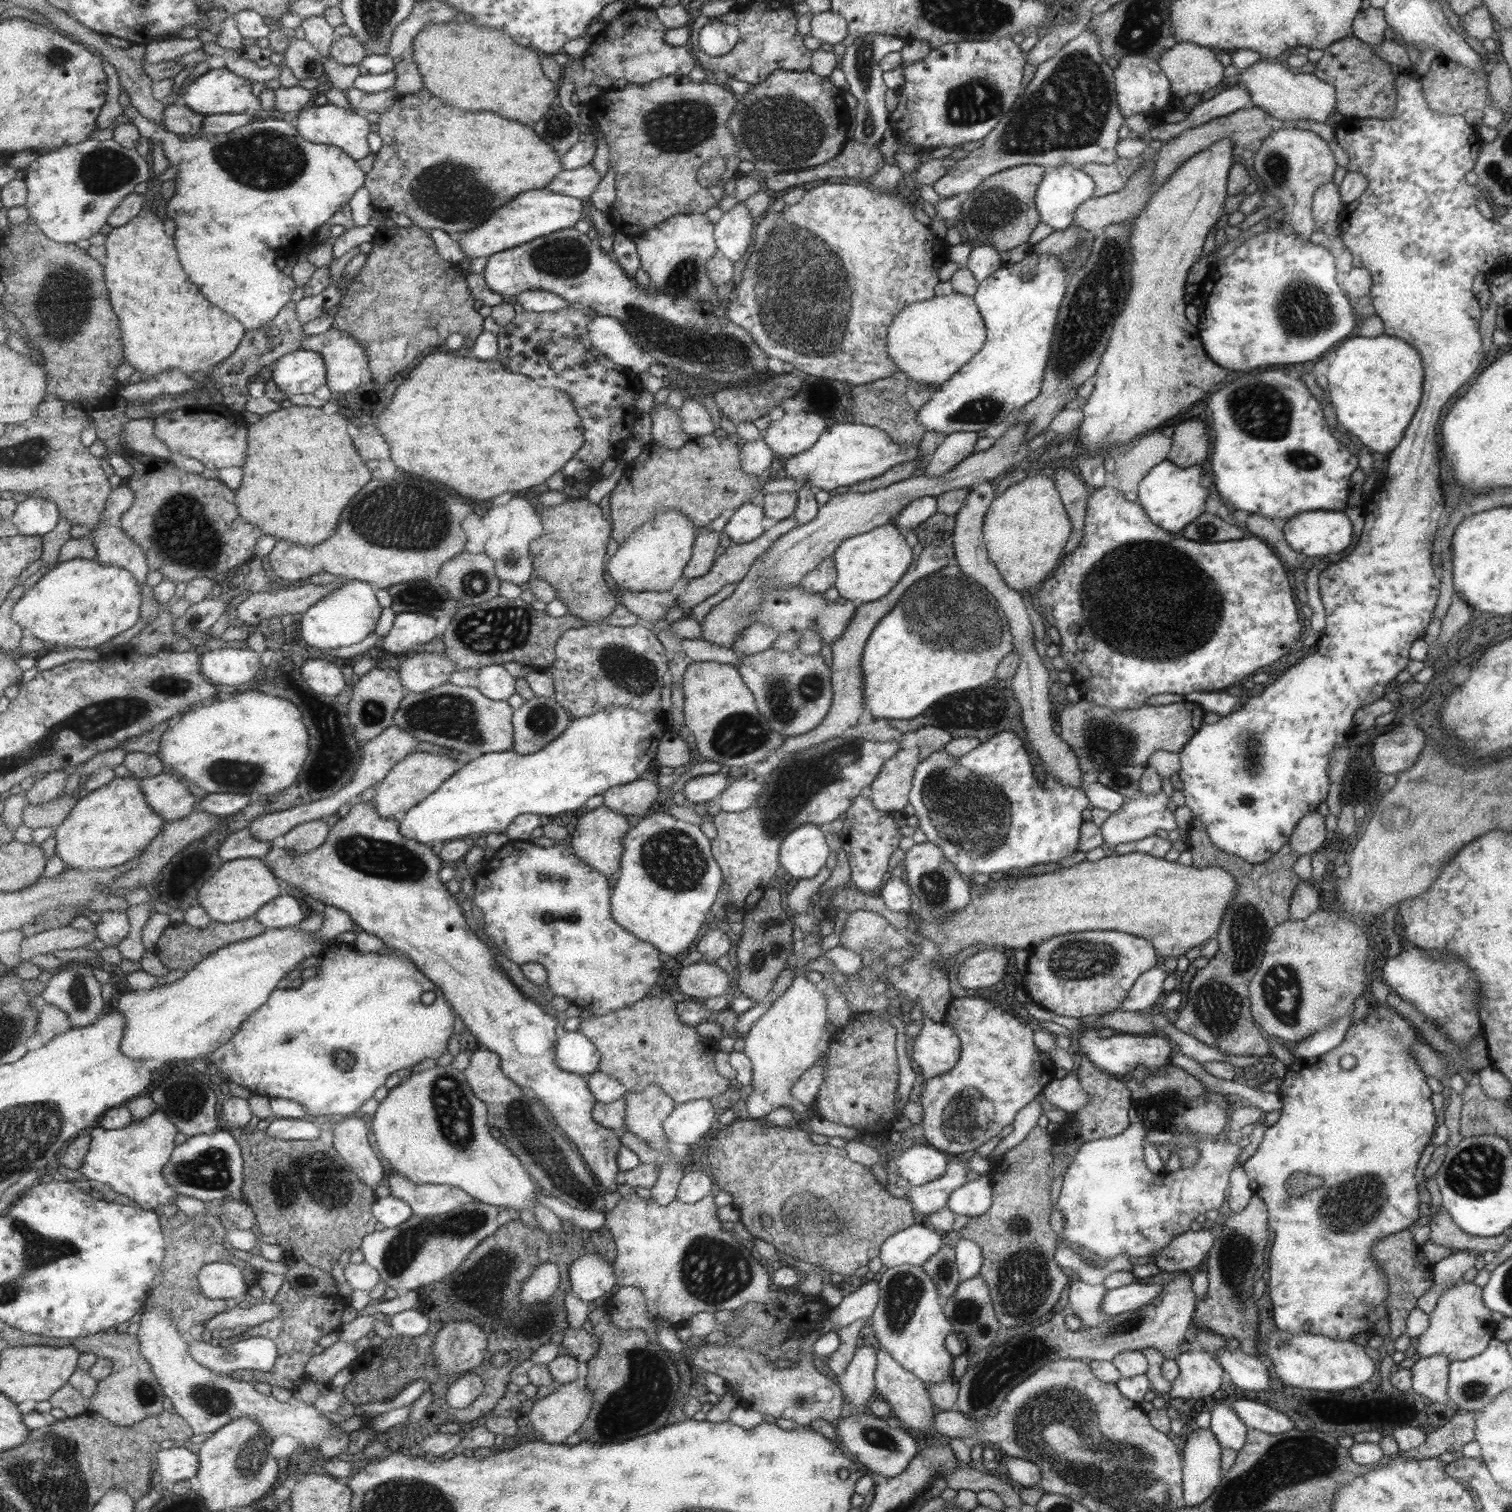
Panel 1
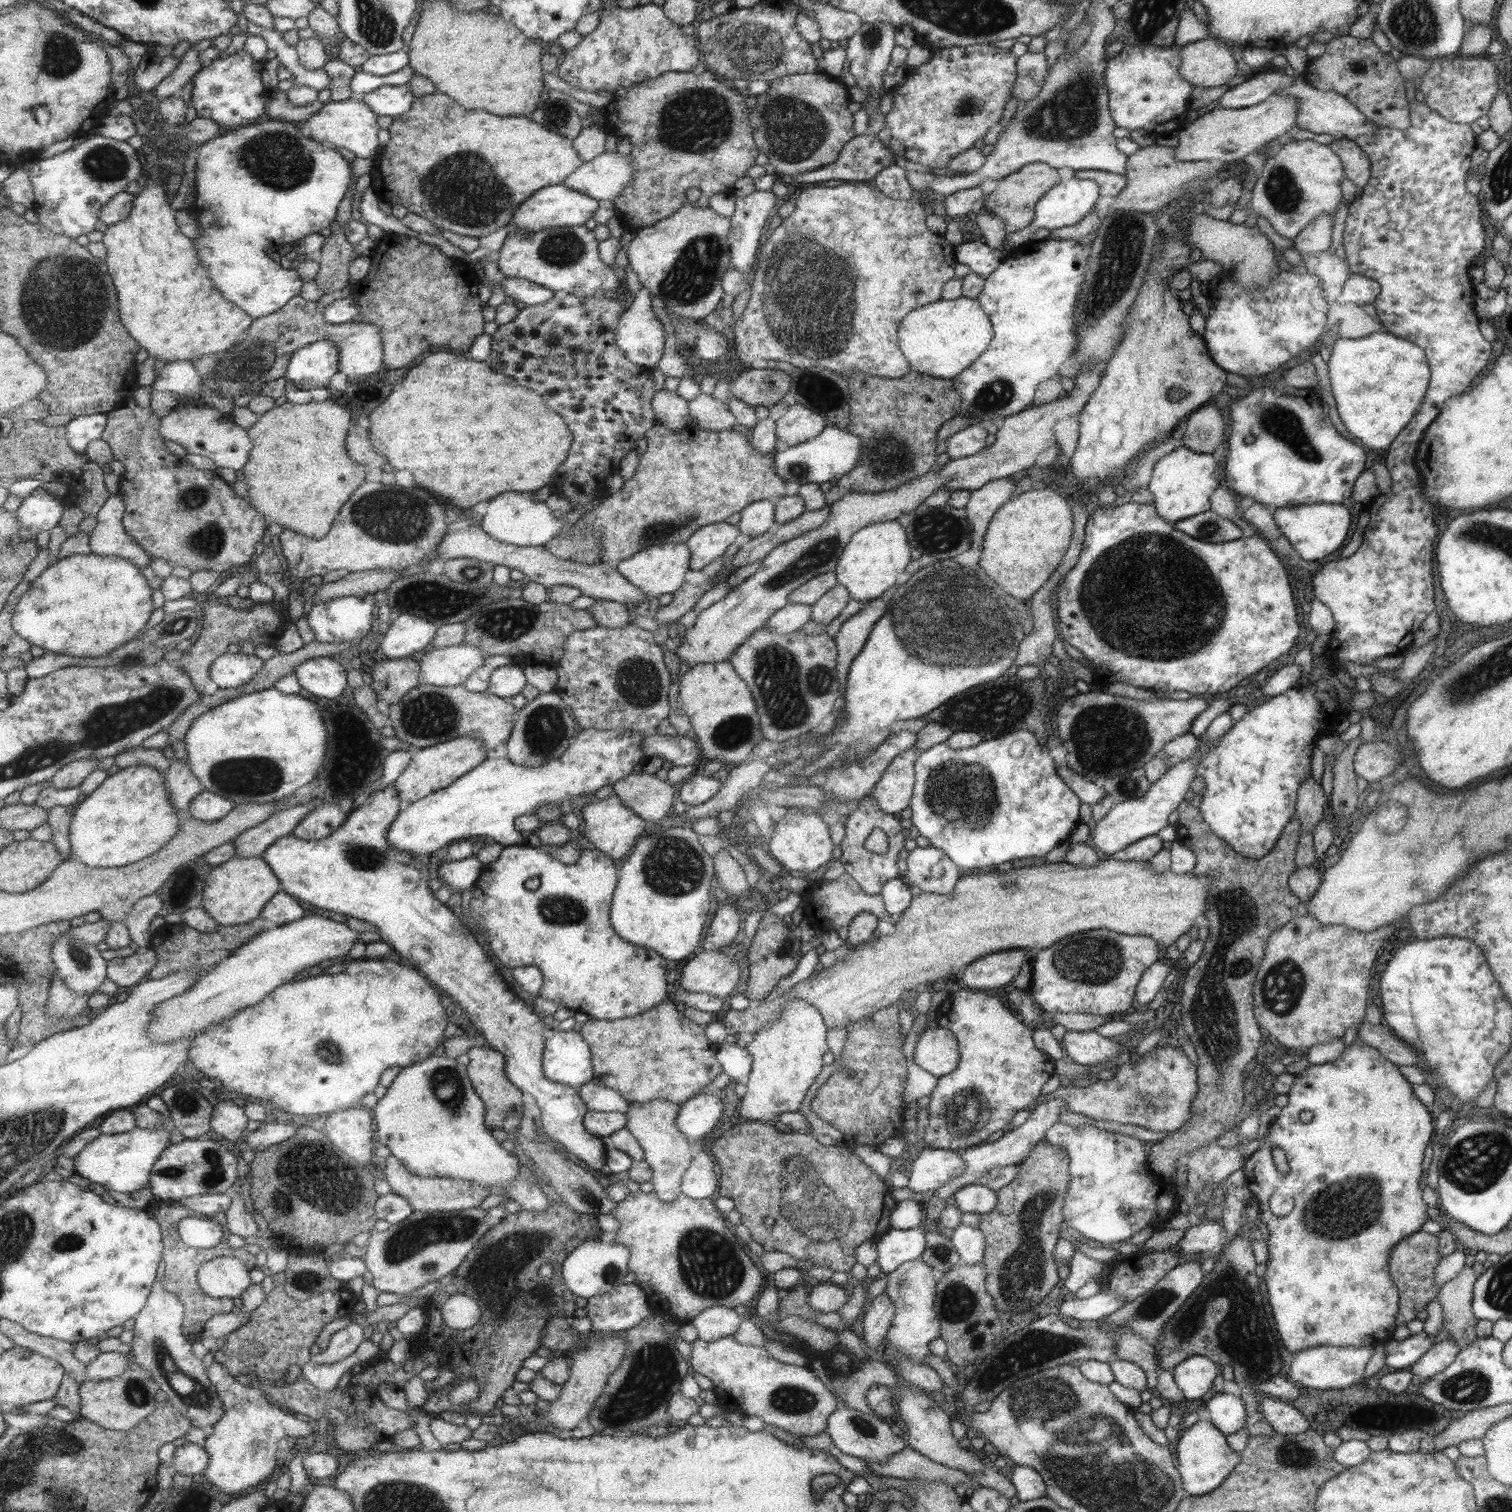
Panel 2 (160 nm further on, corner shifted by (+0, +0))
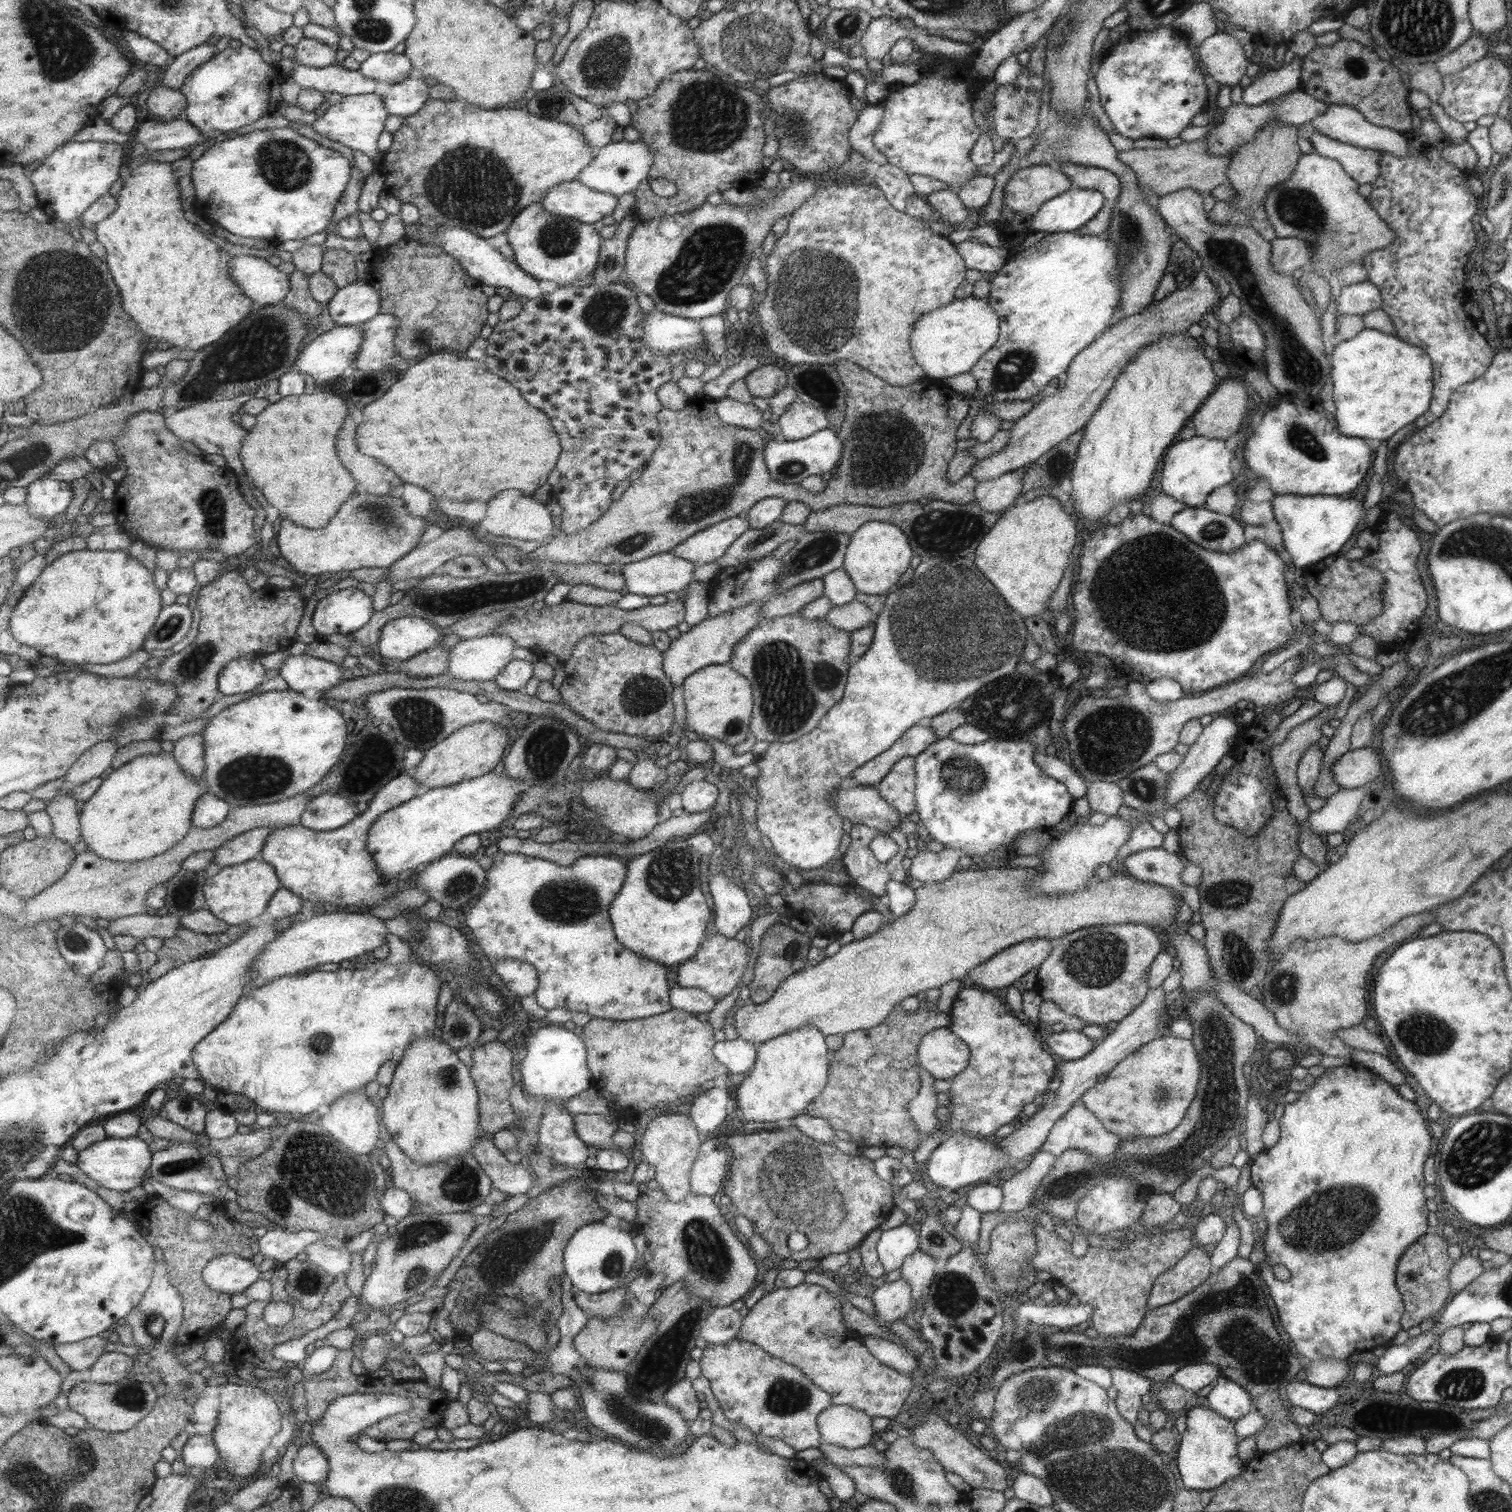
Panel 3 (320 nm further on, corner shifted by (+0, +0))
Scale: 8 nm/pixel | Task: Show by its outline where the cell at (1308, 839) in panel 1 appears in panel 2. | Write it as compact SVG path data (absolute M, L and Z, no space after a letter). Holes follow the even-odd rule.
M1309 775L1296 790L1296 801L1294 817L1299 822L1300 827L1309 834L1313 825L1319 824L1319 820L1327 818L1327 808L1325 806L1323 789L1312 775Z

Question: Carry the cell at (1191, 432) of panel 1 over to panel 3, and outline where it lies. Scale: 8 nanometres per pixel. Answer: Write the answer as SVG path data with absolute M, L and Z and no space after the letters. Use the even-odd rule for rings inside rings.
M1224 379L1207 396L1193 416L1195 435L1214 439L1227 439L1239 430L1245 416L1247 392L1241 382Z

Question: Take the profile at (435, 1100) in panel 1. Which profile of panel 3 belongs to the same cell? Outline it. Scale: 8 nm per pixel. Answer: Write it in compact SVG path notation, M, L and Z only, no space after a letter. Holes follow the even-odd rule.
M439 1038L415 1040L406 1050L404 1060L401 1060L394 1080L388 1088L388 1096L383 1100L383 1131L386 1141L395 1141L415 1162L423 1166L433 1166L459 1158L473 1156L476 1140L483 1133L479 1128L479 1092L472 1077L472 1067L467 1067L457 1056L455 1049Z

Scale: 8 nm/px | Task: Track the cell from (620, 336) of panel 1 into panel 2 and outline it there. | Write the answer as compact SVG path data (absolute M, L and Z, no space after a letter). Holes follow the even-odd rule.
M644 286L637 300L620 318L618 343L636 363L654 368L661 362L665 350L667 330L653 310L651 292Z

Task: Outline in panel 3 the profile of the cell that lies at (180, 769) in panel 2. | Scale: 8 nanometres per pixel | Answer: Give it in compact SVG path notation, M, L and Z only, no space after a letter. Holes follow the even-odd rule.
M203 732L185 735L173 745L172 753L181 768L188 772L188 775L201 780L206 771L206 746Z

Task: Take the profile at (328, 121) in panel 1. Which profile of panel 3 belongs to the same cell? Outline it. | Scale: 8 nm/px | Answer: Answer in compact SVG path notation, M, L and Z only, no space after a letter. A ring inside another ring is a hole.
M359 94L343 97L337 104L328 105L320 118L312 128L323 137L334 140L348 146L349 148L360 150L365 155L373 158L379 151L379 138L385 131L385 122L389 118L385 99L379 94Z

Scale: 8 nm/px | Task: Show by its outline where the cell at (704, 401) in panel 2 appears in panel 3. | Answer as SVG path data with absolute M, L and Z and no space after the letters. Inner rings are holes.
M726 396L724 399L716 400L715 410L723 424L747 430L764 431L762 412L753 403L742 403Z

